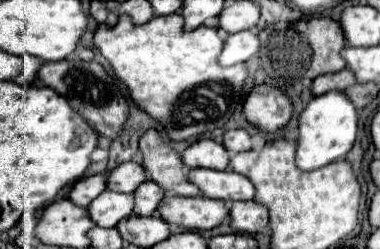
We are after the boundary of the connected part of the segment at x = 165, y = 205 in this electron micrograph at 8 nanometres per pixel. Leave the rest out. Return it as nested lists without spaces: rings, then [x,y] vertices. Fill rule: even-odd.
[[[167,194],[159,202],[157,212],[167,224],[177,224],[185,230],[211,230],[229,218],[223,202],[203,196],[183,198]]]

